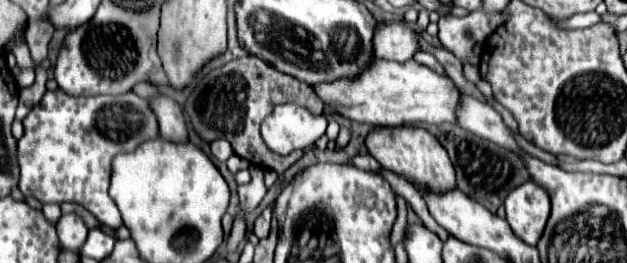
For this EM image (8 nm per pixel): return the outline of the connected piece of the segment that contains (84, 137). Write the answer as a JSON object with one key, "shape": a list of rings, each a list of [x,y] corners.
{"shape":[[[63,90],[45,92],[43,100],[27,114],[23,120],[25,134],[17,142],[17,162],[19,162],[19,190],[25,196],[35,196],[39,202],[77,202],[85,210],[89,210],[99,222],[119,228],[123,224],[121,212],[117,204],[109,198],[109,176],[111,176],[111,160],[121,152],[131,152],[139,142],[155,138],[157,118],[151,112],[147,100],[139,98],[133,92],[125,92],[119,96],[93,96],[93,98],[73,98]]]}

